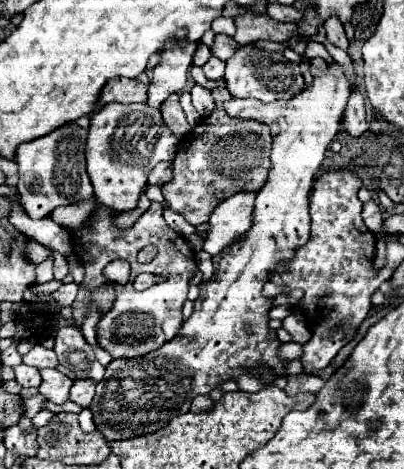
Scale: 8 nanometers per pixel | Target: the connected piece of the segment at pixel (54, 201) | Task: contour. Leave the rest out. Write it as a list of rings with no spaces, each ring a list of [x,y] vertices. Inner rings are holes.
[[[66,124],[48,136],[36,138],[18,146],[16,162],[18,162],[18,194],[22,208],[30,218],[44,218],[54,208],[74,204],[80,200],[88,200],[92,196],[92,184],[86,174],[86,146],[88,130],[78,124]]]

